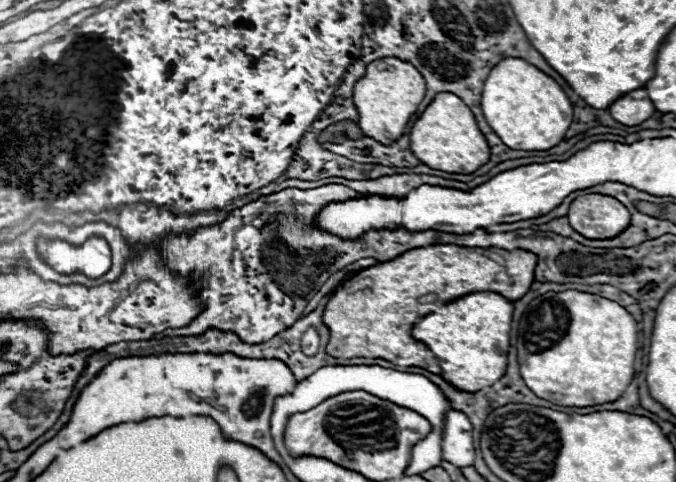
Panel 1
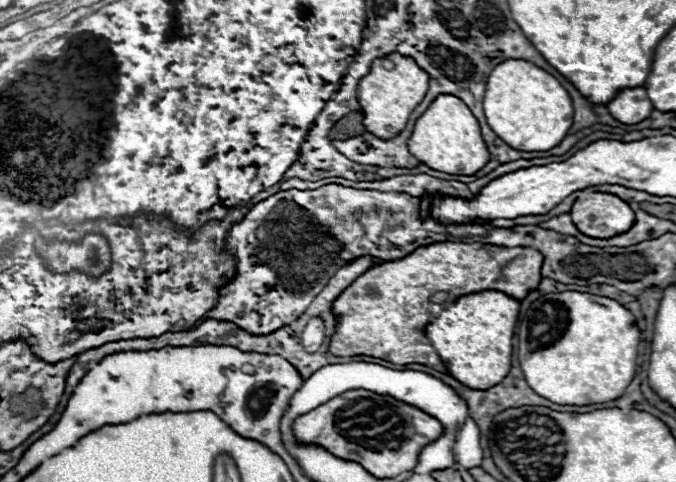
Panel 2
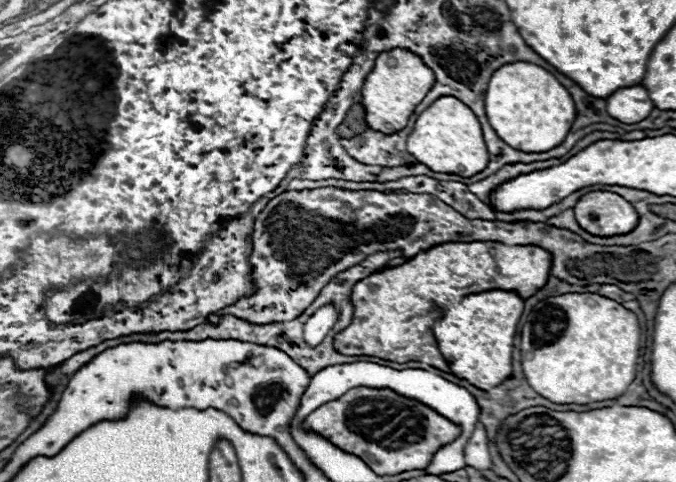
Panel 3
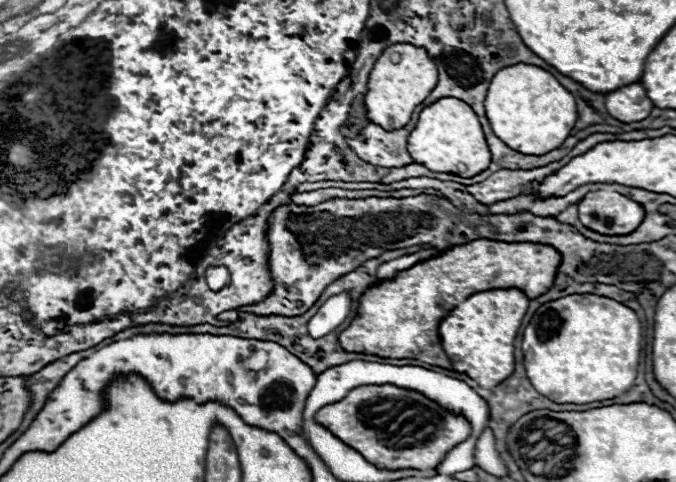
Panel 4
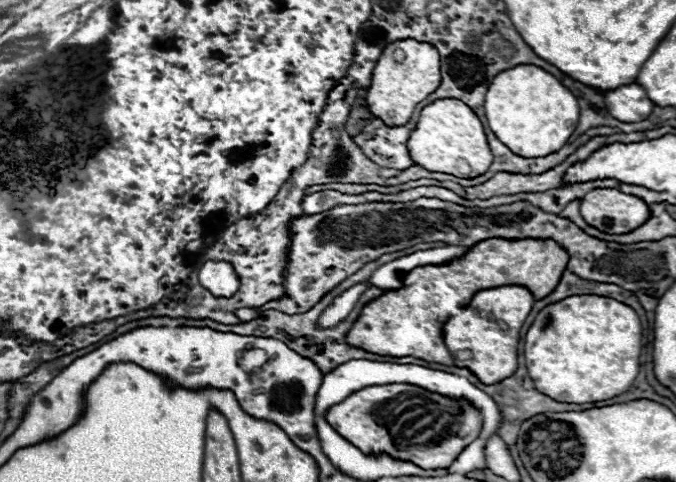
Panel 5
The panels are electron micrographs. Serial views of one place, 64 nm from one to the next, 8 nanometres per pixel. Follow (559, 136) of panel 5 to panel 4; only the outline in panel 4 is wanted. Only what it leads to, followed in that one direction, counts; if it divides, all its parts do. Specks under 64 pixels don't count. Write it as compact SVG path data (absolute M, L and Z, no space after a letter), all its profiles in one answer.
M516 64L500 70L486 94L486 118L492 132L512 150L542 156L562 146L578 118L572 94L546 70L532 64Z

